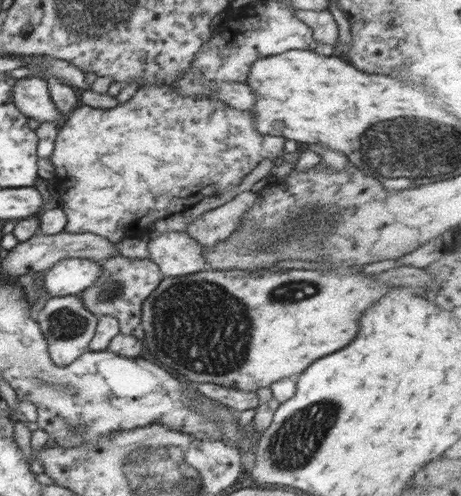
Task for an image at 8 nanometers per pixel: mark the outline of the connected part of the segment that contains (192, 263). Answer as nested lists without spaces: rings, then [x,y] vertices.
[[[166,232],[147,241],[149,258],[165,278],[212,271],[203,257],[202,245],[187,233]]]

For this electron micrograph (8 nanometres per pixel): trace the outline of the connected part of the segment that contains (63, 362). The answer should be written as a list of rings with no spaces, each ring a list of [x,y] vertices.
[[[51,296],[36,315],[36,322],[46,338],[49,356],[54,364],[63,367],[76,362],[78,357],[89,351],[88,346],[95,335],[98,316],[85,307],[80,296]]]

